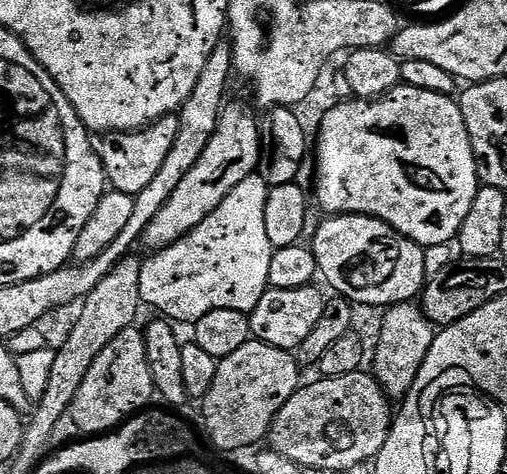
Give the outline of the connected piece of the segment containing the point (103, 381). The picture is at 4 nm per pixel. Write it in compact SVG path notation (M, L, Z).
M131 327L120 331L120 335L116 335L116 339L112 339L112 343L108 343L108 347L104 347L104 351L96 355L96 363L88 367L88 375L84 375L84 383L80 383L80 391L70 406L69 416L74 417L75 423L86 432L83 434L102 435L107 431L117 430L127 419L145 410L151 404L150 396L153 398L155 393L152 371L148 367L146 338L141 328Z

